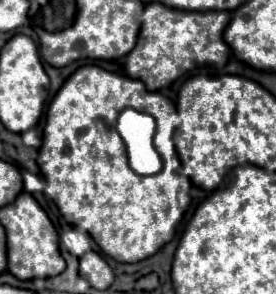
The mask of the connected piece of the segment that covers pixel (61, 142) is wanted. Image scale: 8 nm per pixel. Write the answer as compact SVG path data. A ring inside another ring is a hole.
M87 64L77 68L61 86L57 96L53 98L47 110L47 124L43 132L43 146L39 150L37 164L45 178L45 194L57 204L61 216L75 228L85 230L97 242L97 246L117 262L141 262L153 256L159 248L163 248L175 236L177 224L181 222L187 206L191 204L189 191L192 183L181 172L181 160L175 150L175 130L179 124L177 108L171 100L161 96L159 92L149 92L141 80L125 78L113 72L107 72L99 66ZM125 108L135 108L147 112L157 122L155 132L155 148L163 158L163 170L153 176L137 176L129 164L125 154L125 144L115 130L117 116Z

